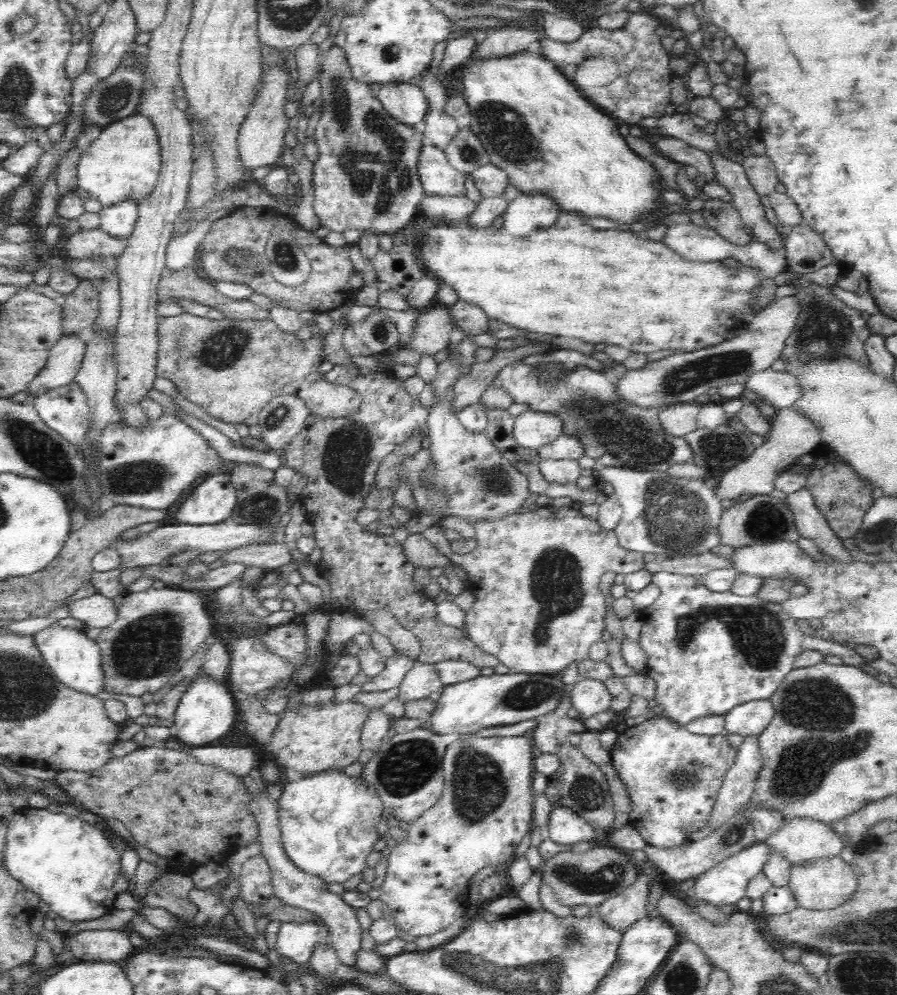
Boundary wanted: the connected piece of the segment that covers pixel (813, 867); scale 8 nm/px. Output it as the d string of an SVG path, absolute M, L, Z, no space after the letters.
M842 858L814 860L800 866L792 866L789 889L796 899L797 906L809 911L832 910L846 904L858 888L858 879L849 864Z

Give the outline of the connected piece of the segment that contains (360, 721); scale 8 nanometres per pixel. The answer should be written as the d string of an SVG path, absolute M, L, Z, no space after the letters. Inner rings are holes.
M322 703L294 708L283 713L268 749L276 755L280 770L289 780L297 781L315 773L347 768L359 760L361 734L372 708L363 703Z

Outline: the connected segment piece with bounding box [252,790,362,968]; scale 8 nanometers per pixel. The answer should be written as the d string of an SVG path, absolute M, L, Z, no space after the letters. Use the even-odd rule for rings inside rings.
M270 790L256 798L256 800L252 800L252 804L254 804L253 815L258 823L259 833L257 837L261 842L261 853L266 858L271 869L273 894L282 900L284 904L311 912L319 917L329 930L328 943L332 946L332 950L336 951L338 964L356 968L358 953L362 950L360 946L362 931L356 917L357 911L354 907L344 903L344 899L340 895L332 893L328 889L326 881L301 872L286 857L286 853L282 849L282 843L280 843L280 829L278 829L279 808L273 802L274 797L273 790Z

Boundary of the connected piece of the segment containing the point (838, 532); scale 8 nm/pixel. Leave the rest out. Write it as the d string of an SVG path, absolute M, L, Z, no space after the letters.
M841 459L828 461L824 467L810 468L806 475L806 488L809 489L816 508L828 522L830 529L838 538L853 538L864 524L864 515L874 499L871 497L873 484L861 478L851 466Z

